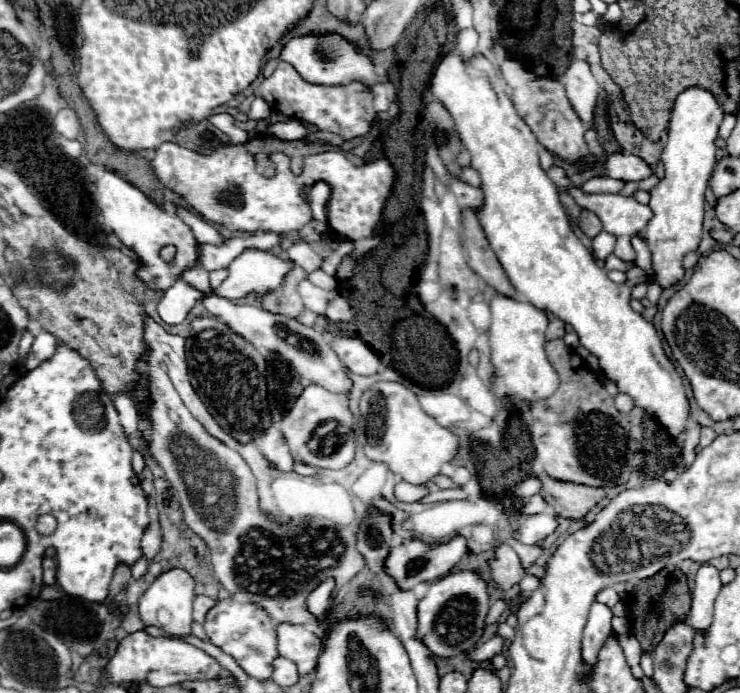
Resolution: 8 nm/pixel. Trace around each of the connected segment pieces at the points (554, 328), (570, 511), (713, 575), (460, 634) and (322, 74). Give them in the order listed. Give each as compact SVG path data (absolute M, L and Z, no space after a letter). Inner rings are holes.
M553 319L547 327L547 341L551 339L559 339L565 335L565 323L561 319Z
M533 473L533 475L539 477L543 485L543 499L555 509L557 515L567 519L585 517L591 511L591 507L595 507L605 497L605 491L601 487L565 483L545 473Z
M701 565L695 577L695 589L693 589L693 605L687 615L687 621L693 629L705 631L713 619L713 603L719 595L721 579L719 569L713 565Z
M477 571L449 573L429 585L429 593L419 601L419 629L417 637L425 639L425 645L437 657L453 657L465 653L477 645L485 631L485 619L489 611L489 591L487 583Z
M325 35L325 37L293 37L281 51L281 59L287 63L293 63L301 77L309 83L321 83L321 85L345 85L353 79L365 83L371 87L373 83L389 83L385 75L377 75L375 67L371 65L371 59L367 55L359 55L351 43L347 43L339 35Z

